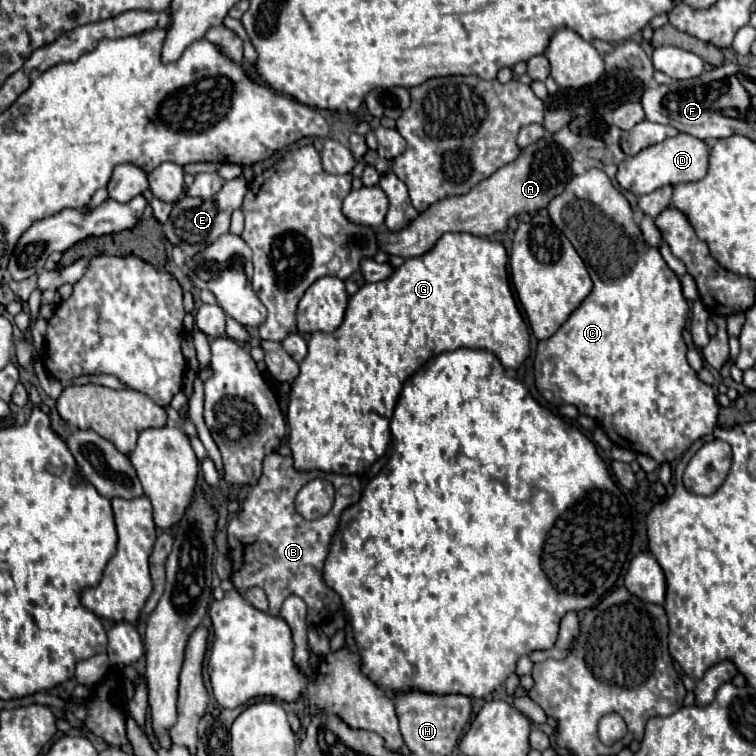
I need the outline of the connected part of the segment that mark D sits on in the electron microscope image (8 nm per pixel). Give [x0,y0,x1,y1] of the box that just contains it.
[618,134,710,196]

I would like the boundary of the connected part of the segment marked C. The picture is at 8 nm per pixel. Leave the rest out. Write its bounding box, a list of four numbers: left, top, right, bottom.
[534,168,718,464]

